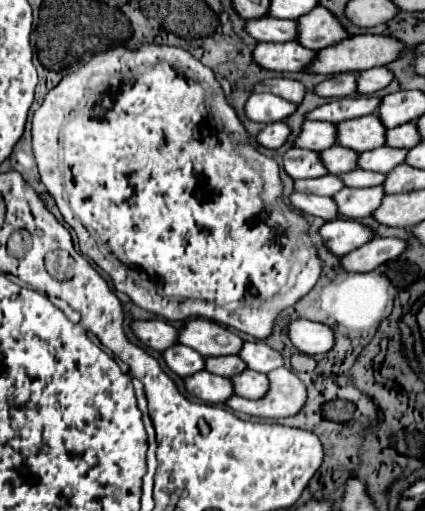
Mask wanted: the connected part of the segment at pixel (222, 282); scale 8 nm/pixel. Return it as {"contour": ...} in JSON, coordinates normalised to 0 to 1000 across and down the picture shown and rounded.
{"contour":[[[334,84],[325,96],[301,96],[296,88],[268,88],[254,100],[216,104],[198,112],[184,127],[160,131],[141,162],[108,182],[99,205],[80,217],[75,229],[75,295],[94,335],[94,354],[127,386],[153,434],[179,452],[188,468],[191,495],[249,530],[268,550],[268,562],[296,573],[311,585],[311,593],[391,628],[438,628],[452,620],[485,620],[518,636],[569,648],[607,667],[621,667],[640,656],[654,616],[678,601],[687,601],[692,593],[701,593],[748,554],[758,538],[758,507],[748,503],[744,472],[729,460],[729,436],[711,417],[692,413],[687,401],[664,389],[664,354],[659,354],[654,319],[640,307],[616,303],[607,288],[588,280],[584,256],[560,233],[555,213],[536,198],[527,198],[527,225],[513,221],[513,186],[494,186],[489,194],[489,182],[527,182],[527,178],[504,139],[489,127],[480,127],[471,115],[461,115],[447,100],[428,92],[362,88],[362,84]]]}

